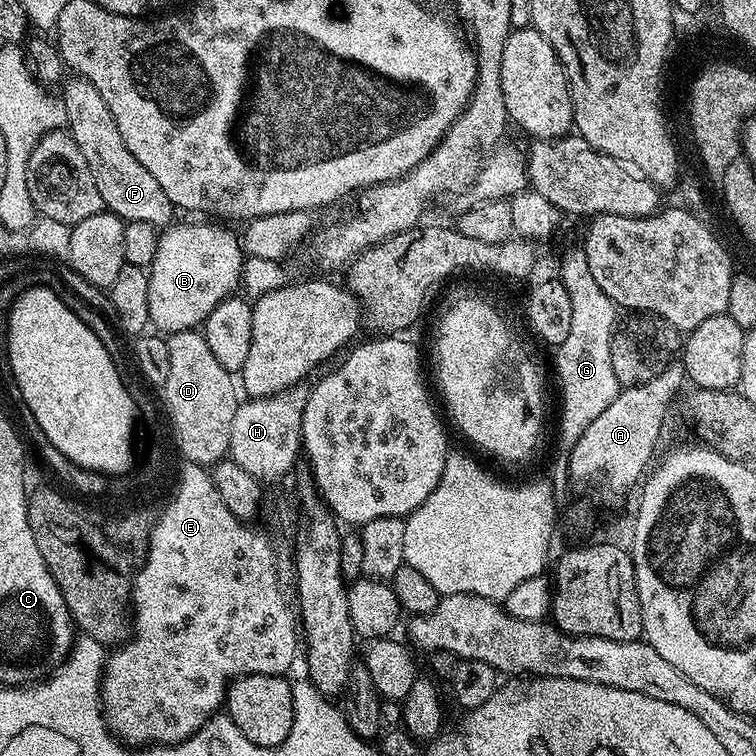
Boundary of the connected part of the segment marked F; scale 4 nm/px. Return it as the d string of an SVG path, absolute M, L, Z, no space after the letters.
M81 76L63 81L62 94L60 101L64 107L65 123L68 131L74 140L78 143L78 148L82 151L83 158L90 168L90 174L93 175L94 183L97 184L98 194L102 195L102 200L107 211L112 211L116 216L125 222L142 221L154 225L157 228L167 227L173 221L173 214L176 214L175 207L163 193L162 186L159 185L153 177L150 170L147 170L134 154L126 147L126 142L119 133L118 124L114 122L114 116L110 114L109 107L102 99L102 94L96 86Z

